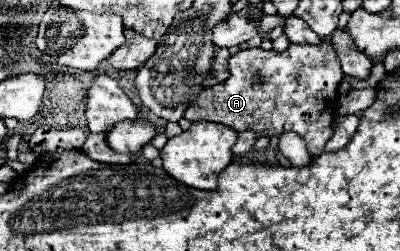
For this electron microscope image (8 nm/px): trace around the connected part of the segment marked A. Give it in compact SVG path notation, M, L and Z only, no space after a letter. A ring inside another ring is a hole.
M322 41L320 45L294 45L282 53L278 51L264 51L262 47L244 49L230 57L228 61L230 77L214 87L206 87L198 99L184 111L184 117L188 121L216 121L232 127L234 131L252 129L256 135L280 135L284 131L296 131L308 147L310 155L324 153L324 147L328 139L332 137L332 119L336 113L336 95L338 85L344 77L342 67L334 55L334 49L328 41Z

